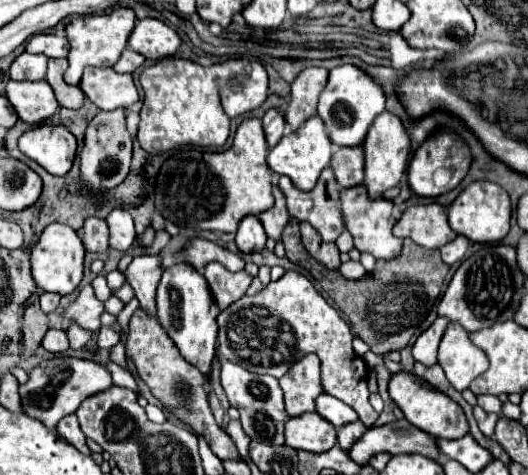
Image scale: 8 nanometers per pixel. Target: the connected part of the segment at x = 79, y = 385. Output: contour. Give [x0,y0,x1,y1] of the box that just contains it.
[20,355,112,431]

